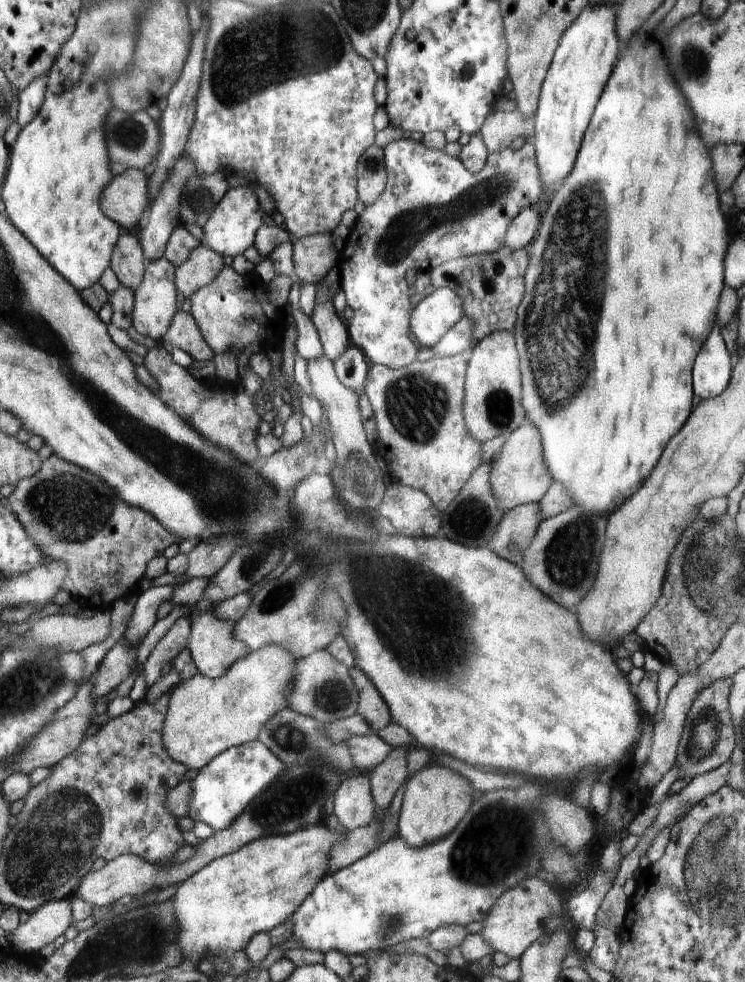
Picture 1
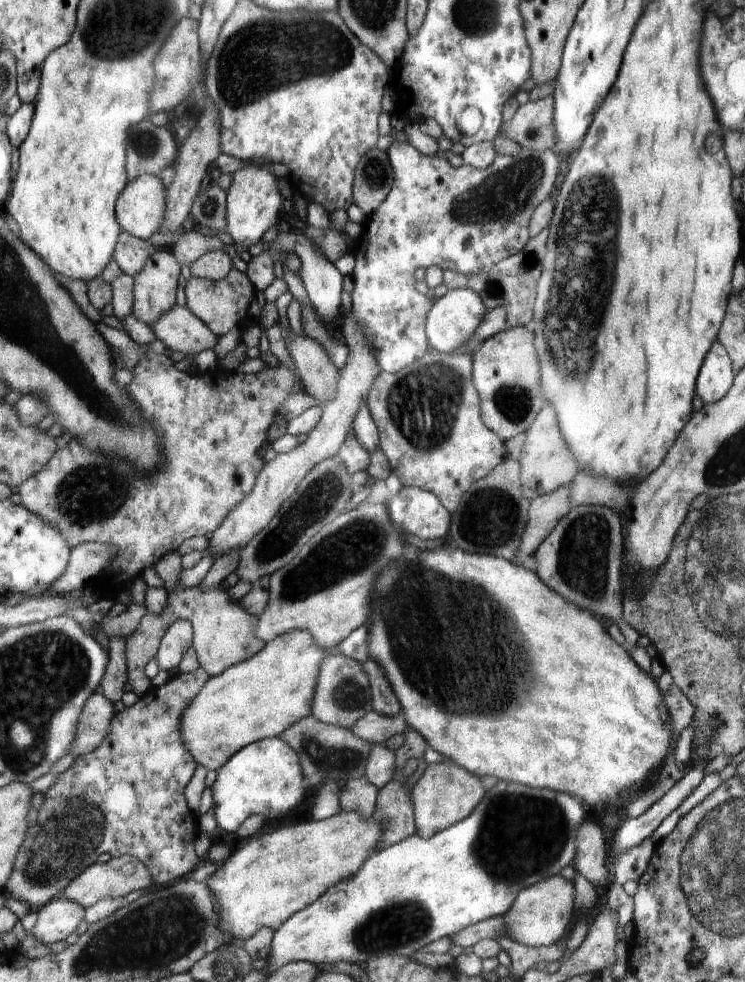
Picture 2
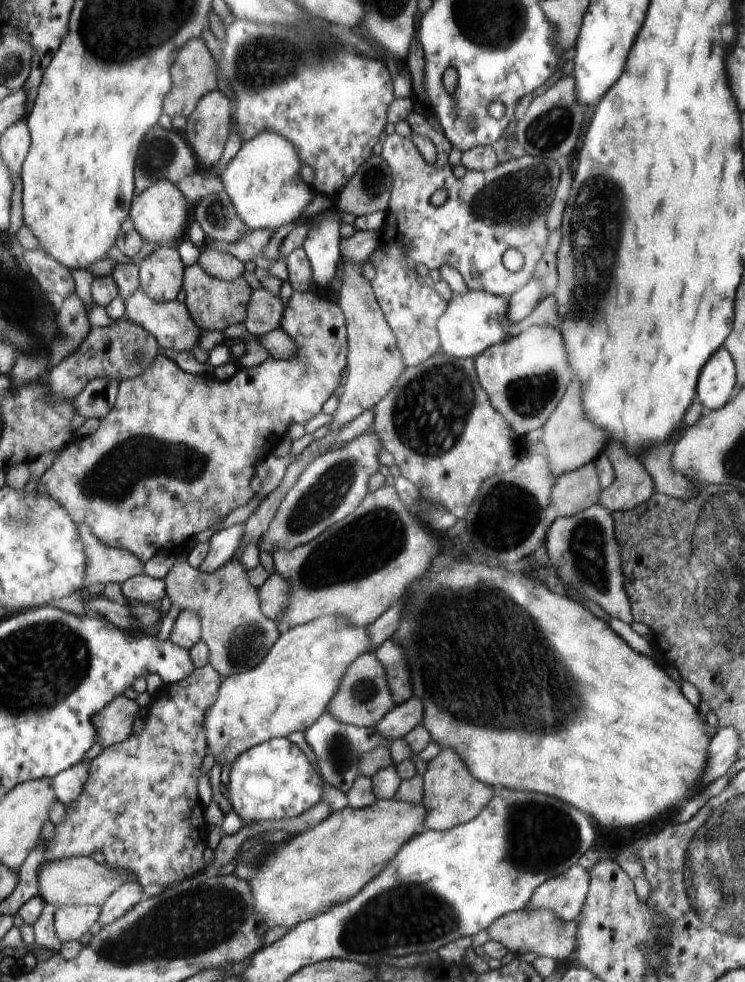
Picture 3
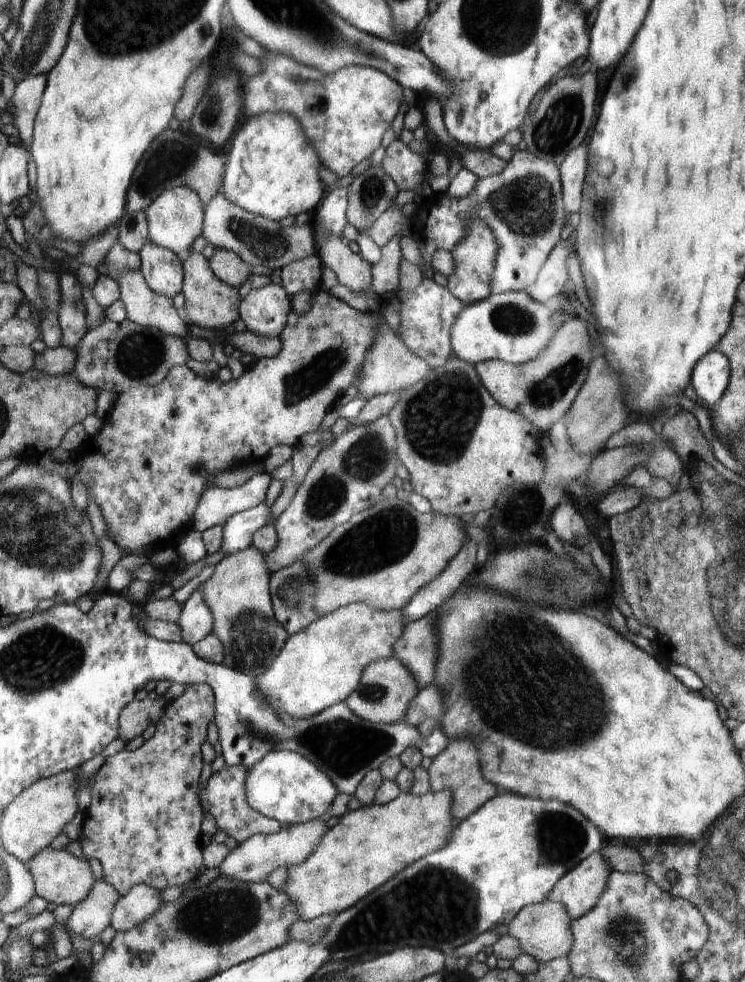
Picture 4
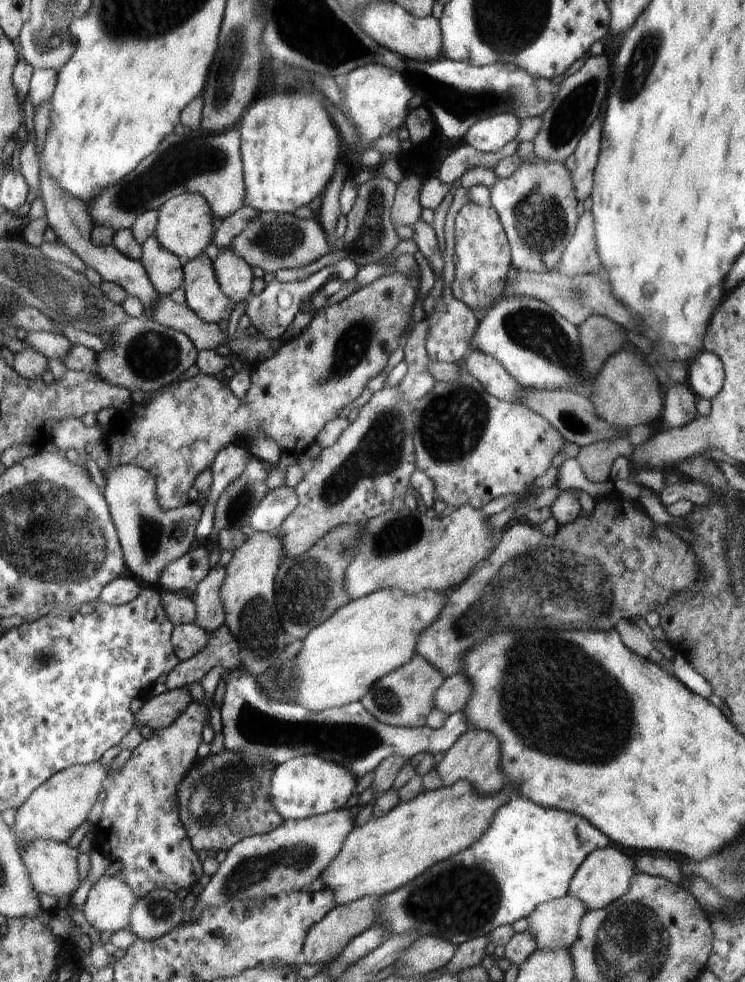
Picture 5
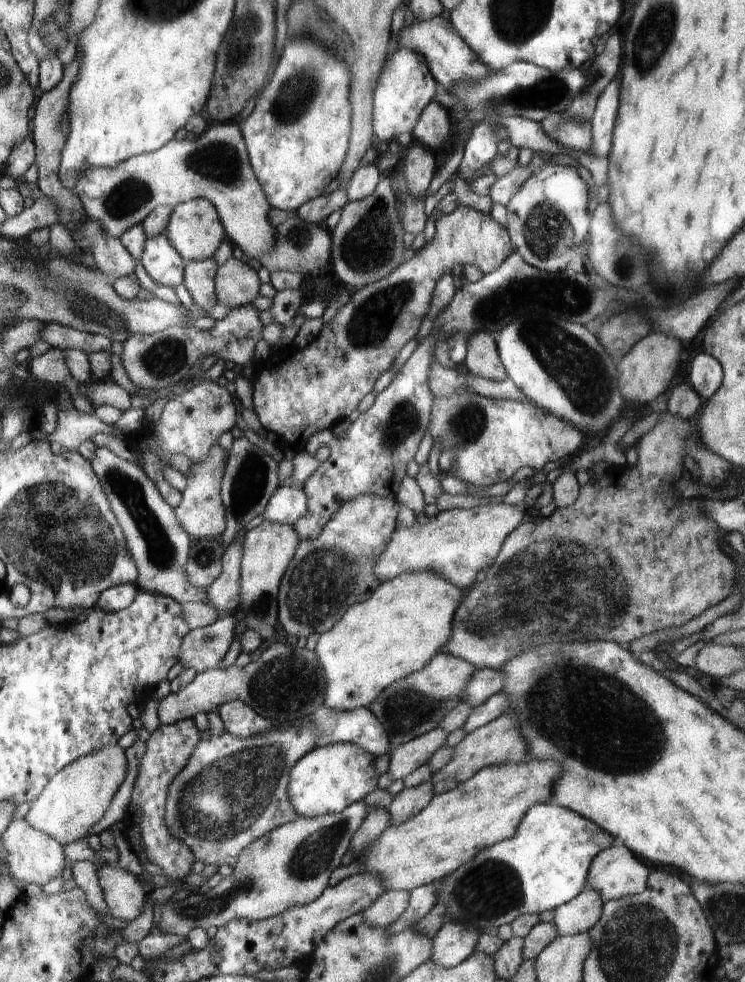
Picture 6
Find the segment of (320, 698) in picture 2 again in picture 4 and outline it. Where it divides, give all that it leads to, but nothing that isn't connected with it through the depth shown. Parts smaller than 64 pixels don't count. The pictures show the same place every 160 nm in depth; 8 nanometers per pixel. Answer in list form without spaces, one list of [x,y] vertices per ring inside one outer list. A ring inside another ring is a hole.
[[[392,657],[381,661],[372,661],[362,673],[361,682],[345,700],[355,715],[373,723],[401,723],[406,720],[408,708],[414,697],[420,693],[417,679],[399,658]]]

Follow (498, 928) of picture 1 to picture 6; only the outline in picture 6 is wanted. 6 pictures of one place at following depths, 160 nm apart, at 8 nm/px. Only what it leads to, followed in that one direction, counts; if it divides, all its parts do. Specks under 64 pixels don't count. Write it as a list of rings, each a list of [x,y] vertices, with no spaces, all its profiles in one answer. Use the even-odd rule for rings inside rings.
[[[617,841],[593,858],[588,887],[596,889],[604,902],[634,896],[646,890],[649,874],[637,855]]]

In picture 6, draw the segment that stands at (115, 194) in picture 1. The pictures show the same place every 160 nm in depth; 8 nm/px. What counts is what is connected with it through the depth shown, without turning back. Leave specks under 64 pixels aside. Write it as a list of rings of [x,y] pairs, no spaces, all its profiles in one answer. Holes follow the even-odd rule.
[[[205,198],[192,199],[173,207],[165,233],[182,258],[187,258],[188,261],[212,259],[214,252],[220,248],[225,230],[222,230],[221,220],[218,220],[218,213],[214,207],[213,203]]]

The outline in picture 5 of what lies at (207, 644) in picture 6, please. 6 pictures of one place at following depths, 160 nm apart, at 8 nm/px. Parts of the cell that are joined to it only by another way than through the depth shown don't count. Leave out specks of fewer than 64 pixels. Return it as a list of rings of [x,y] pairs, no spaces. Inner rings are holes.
[[[194,623],[175,625],[172,632],[172,643],[179,657],[185,661],[209,643],[209,634],[211,632],[207,632]]]

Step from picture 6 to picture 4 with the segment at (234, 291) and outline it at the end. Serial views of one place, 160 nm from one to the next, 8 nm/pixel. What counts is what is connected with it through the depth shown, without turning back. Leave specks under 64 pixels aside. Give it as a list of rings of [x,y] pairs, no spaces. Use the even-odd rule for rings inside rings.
[[[216,248],[216,253],[210,258],[214,274],[222,282],[239,289],[250,276],[250,266],[244,264],[242,258],[234,251]]]

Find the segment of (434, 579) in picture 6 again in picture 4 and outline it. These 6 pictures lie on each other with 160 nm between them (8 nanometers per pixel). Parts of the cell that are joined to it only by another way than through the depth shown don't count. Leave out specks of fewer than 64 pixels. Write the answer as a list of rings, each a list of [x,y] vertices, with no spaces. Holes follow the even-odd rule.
[[[359,602],[333,610],[288,638],[270,668],[256,677],[257,687],[276,714],[279,714],[278,708],[282,708],[294,720],[314,717],[324,709],[345,701],[360,684],[362,673],[372,661],[394,657],[393,650],[405,626],[402,611],[398,609],[377,609],[374,605]]]

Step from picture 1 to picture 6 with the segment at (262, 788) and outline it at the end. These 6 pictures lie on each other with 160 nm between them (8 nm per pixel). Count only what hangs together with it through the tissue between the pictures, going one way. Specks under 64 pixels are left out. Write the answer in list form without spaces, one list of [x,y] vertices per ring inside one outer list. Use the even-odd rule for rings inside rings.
[[[351,742],[330,743],[314,748],[293,766],[289,780],[289,799],[302,817],[318,818],[339,813],[376,790],[376,778],[379,776],[373,754]]]

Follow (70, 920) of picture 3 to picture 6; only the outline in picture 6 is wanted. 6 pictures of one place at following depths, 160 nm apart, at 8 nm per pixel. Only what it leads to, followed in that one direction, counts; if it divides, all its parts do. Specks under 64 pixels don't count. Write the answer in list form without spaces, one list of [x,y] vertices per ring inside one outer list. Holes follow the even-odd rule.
[[[106,862],[98,866],[97,875],[104,893],[104,900],[111,910],[112,916],[121,918],[122,920],[134,920],[138,918],[140,912],[142,912],[142,908],[144,908],[144,890],[138,886],[138,878],[134,876],[134,873]]]

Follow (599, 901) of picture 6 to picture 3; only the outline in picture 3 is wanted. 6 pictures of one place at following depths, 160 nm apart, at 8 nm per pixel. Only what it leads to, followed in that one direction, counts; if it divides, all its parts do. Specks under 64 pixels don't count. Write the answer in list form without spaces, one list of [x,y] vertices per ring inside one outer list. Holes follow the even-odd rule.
[[[524,909],[498,917],[486,931],[492,941],[502,943],[516,956],[524,956],[527,952],[531,952],[537,957],[548,956],[560,962],[566,960],[576,948],[578,921],[578,918],[573,921],[560,920],[550,909]]]

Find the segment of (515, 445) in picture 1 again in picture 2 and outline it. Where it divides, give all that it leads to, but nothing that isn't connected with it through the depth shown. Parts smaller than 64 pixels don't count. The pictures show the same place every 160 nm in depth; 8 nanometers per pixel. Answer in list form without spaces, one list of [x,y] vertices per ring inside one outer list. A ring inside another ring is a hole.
[[[546,405],[526,431],[523,455],[517,461],[521,466],[521,487],[525,497],[530,500],[546,493],[552,493],[553,490],[560,489],[561,486],[569,485],[577,473],[582,472],[577,458],[562,436],[557,414],[552,405]]]

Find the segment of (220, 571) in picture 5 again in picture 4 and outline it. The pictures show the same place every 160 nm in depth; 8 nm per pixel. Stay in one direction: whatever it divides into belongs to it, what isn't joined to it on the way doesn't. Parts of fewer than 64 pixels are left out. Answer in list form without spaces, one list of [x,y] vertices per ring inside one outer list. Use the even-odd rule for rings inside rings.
[[[195,589],[188,600],[182,604],[177,623],[183,642],[191,646],[213,632],[214,617],[200,589]]]

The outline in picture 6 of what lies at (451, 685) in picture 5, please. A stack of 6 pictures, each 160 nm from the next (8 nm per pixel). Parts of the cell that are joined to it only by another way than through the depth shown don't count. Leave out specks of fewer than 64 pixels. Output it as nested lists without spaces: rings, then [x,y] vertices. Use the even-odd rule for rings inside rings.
[[[478,669],[465,690],[464,703],[472,708],[485,703],[505,687],[505,674],[498,669]]]

